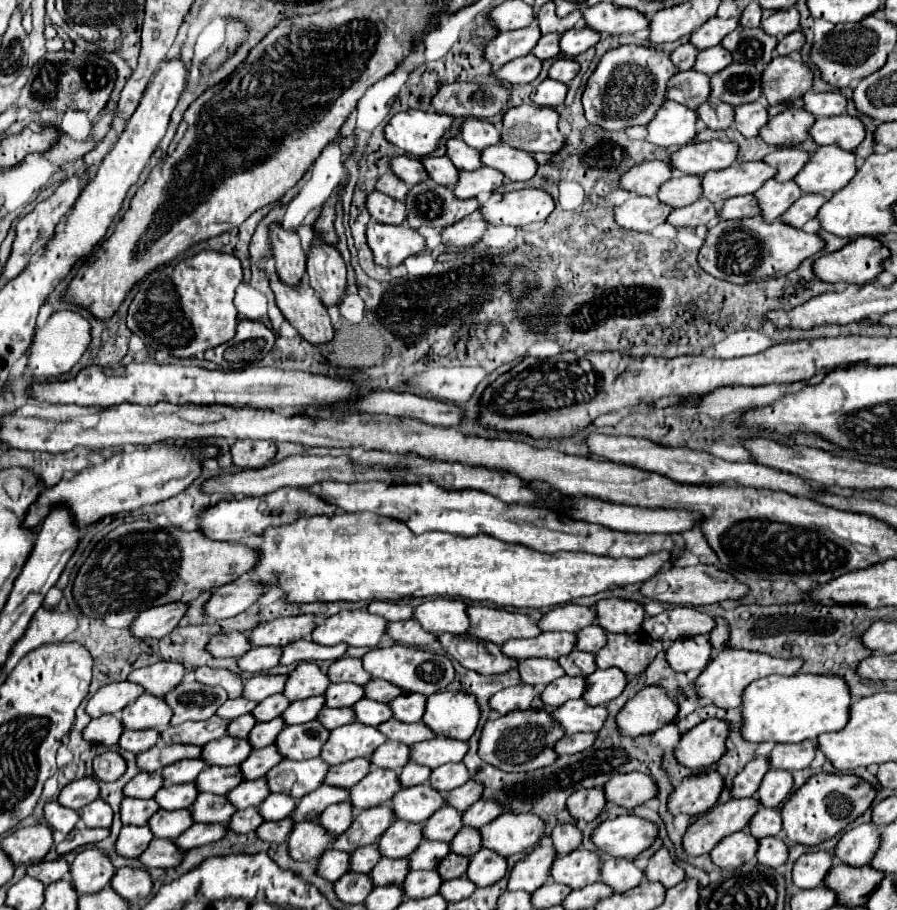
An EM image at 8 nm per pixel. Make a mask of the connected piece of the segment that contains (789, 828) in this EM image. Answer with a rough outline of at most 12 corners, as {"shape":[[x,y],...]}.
{"shape":[[817,773],[783,805],[787,839],[819,845],[861,817],[875,787]]}

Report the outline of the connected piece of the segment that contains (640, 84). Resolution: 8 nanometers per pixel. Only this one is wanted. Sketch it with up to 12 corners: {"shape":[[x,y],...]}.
{"shape":[[655,47],[607,51],[583,93],[605,131],[651,123],[679,73]]}

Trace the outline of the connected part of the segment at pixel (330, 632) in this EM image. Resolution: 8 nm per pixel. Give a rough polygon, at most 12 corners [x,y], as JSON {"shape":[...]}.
{"shape":[[339,611],[313,641],[377,647],[389,621],[369,611]]}

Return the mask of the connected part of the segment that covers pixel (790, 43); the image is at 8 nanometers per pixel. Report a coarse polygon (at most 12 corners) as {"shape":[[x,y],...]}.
{"shape":[[801,31],[785,35],[779,45],[779,55],[791,55],[805,45]]}

